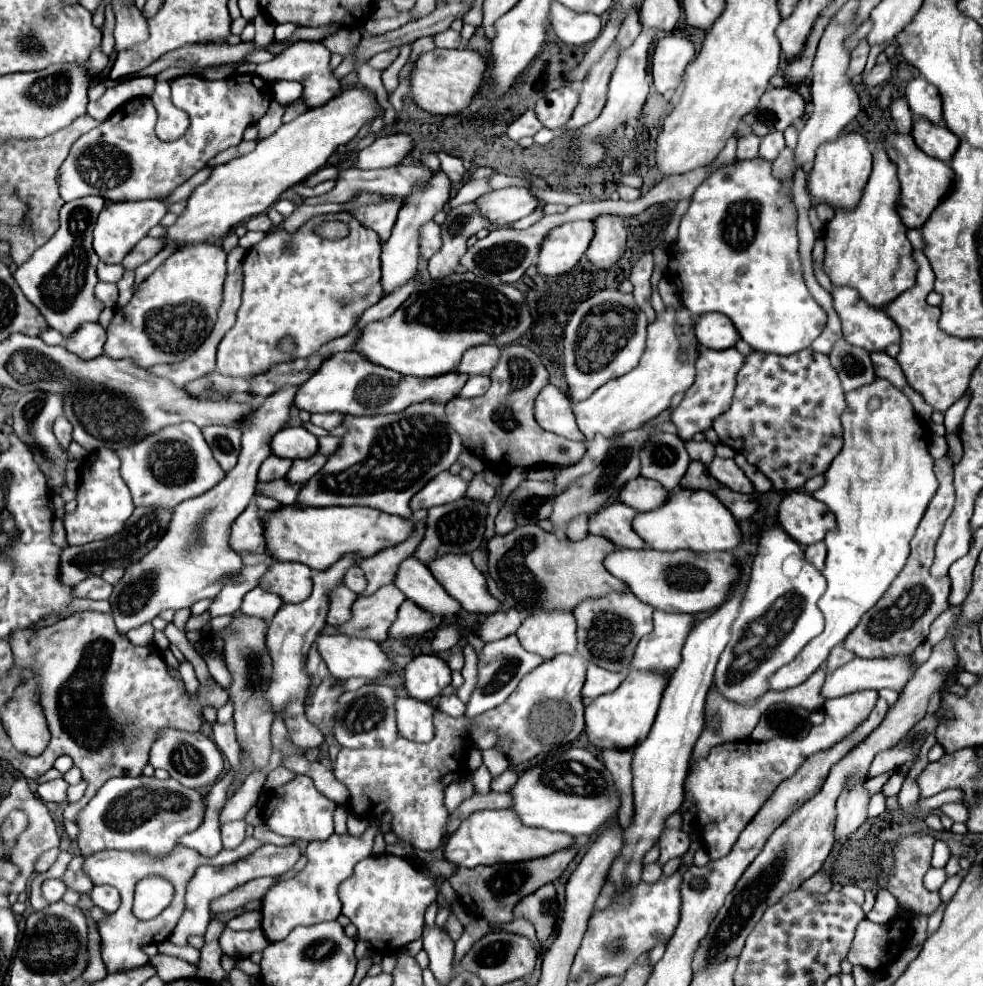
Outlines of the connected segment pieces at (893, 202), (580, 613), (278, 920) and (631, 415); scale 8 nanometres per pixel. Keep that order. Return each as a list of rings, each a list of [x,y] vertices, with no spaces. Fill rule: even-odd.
[[[878,145],[872,153],[874,169],[862,189],[858,205],[852,211],[838,209],[834,219],[824,229],[824,271],[830,275],[832,285],[854,287],[858,289],[862,299],[882,309],[886,303],[914,285],[918,263],[912,257],[914,249],[906,237],[908,227],[902,223],[896,209],[900,199],[896,165],[890,161],[884,145]]]
[[[630,591],[582,601],[574,609],[574,617],[578,623],[578,653],[586,657],[586,661],[602,669],[616,673],[628,671],[638,641],[652,631],[652,613],[652,607],[636,599],[636,595]]]
[[[370,823],[362,835],[330,835],[326,841],[312,841],[306,847],[308,863],[306,867],[288,881],[274,885],[262,899],[262,931],[268,941],[282,941],[298,925],[316,925],[322,921],[332,921],[340,915],[338,885],[354,875],[356,863],[372,855],[374,837],[380,831],[380,823]]]
[[[666,307],[666,311],[652,325],[648,325],[648,341],[638,367],[634,367],[620,379],[608,381],[598,391],[594,391],[590,399],[574,403],[574,415],[586,441],[592,441],[594,435],[604,435],[612,439],[620,437],[630,429],[640,429],[650,419],[658,417],[664,409],[670,407],[670,399],[674,393],[686,391],[694,383],[696,343],[692,341],[686,355],[680,355],[680,341],[674,331],[674,315],[676,311],[672,307]]]

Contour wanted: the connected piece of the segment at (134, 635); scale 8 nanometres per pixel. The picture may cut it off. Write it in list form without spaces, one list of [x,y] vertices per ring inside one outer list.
[[[146,623],[146,625],[140,625],[138,629],[132,629],[132,633],[128,635],[128,639],[134,645],[150,645],[152,643],[152,633],[154,633],[152,623]]]

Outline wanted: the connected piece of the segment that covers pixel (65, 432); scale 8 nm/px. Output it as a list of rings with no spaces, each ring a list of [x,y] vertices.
[[[66,417],[56,419],[56,423],[54,423],[54,435],[58,437],[62,449],[68,449],[68,445],[72,443],[72,425],[70,425],[70,421],[66,421]]]

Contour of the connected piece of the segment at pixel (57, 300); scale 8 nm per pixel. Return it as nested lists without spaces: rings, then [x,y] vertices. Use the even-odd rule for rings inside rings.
[[[82,197],[64,203],[64,207],[60,209],[60,227],[54,233],[54,237],[50,237],[50,241],[42,245],[42,249],[38,249],[30,257],[30,261],[22,263],[14,273],[14,279],[18,281],[26,299],[40,309],[46,323],[58,329],[64,339],[68,339],[70,333],[78,329],[78,325],[98,321],[100,309],[104,309],[104,305],[100,307],[100,301],[94,297],[94,285],[98,283],[96,277],[98,255],[92,249],[92,229],[102,207],[104,207],[102,197]],[[70,255],[72,255],[72,275],[70,275]]]

